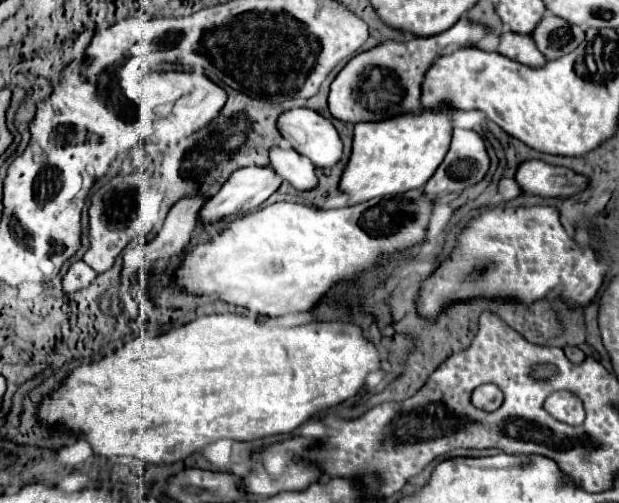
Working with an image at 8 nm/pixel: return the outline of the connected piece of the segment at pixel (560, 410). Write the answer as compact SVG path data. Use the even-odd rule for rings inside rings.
M558 391L550 395L544 409L555 419L569 425L581 425L585 419L582 401L569 391Z

